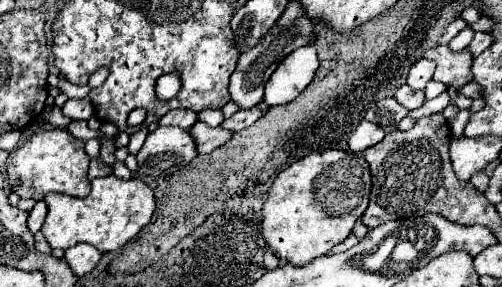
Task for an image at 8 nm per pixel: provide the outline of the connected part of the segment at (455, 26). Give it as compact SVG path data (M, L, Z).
M457 18L450 23L450 25L448 25L438 44L448 44L451 39L454 38L462 29L464 29L464 27L467 27L467 25L468 23L462 18Z

